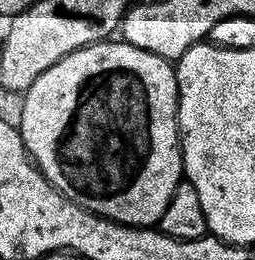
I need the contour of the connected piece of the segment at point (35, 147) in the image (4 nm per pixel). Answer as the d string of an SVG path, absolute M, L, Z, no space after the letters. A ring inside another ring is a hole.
M94 42L83 48L76 48L74 52L68 52L59 62L55 62L55 66L43 70L43 74L39 74L39 78L35 78L32 84L24 89L25 101L21 104L21 124L19 123L20 143L33 163L41 169L45 179L54 188L60 189L69 200L73 200L82 208L87 208L107 220L116 220L119 224L153 226L160 221L163 210L167 210L167 202L171 202L175 190L183 180L181 133L177 131L177 73L174 65L161 52L148 52L128 42L109 43ZM108 116L113 120L118 120L118 124L114 132L109 132L105 136L105 119ZM105 140L109 144L145 143L145 148L105 148Z

